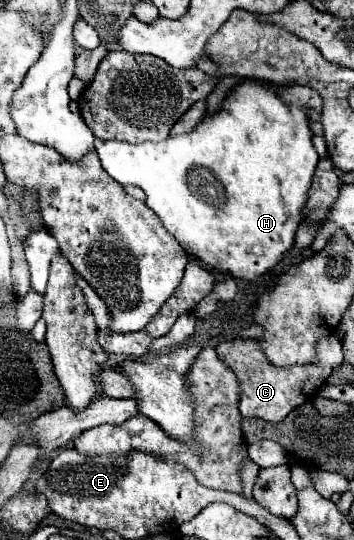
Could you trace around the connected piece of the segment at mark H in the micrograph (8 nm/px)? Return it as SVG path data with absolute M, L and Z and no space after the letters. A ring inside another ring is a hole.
M244 80L244 82L238 82L232 92L224 98L222 106L218 112L214 114L206 114L202 118L202 122L190 132L190 134L182 134L182 136L174 136L174 138L166 138L158 144L154 142L142 142L142 144L126 144L126 142L106 142L106 140L100 140L96 138L96 152L100 156L100 162L102 162L102 168L114 178L118 180L120 184L136 184L140 186L144 192L146 192L146 206L152 208L158 218L162 220L162 224L166 226L166 230L192 254L196 256L200 262L204 262L206 266L210 268L216 268L220 272L230 272L232 276L236 278L244 278L244 280L254 280L258 276L262 276L266 270L270 270L272 266L276 266L282 258L282 254L294 244L294 234L296 234L296 228L302 220L302 214L300 210L304 208L306 200L308 200L308 190L310 190L310 184L312 184L312 176L314 176L314 170L316 170L316 164L318 164L318 154L314 152L314 144L312 144L312 130L308 126L308 110L314 108L316 111L322 111L322 98L318 96L316 90L310 90L306 86L284 86L280 88L284 92L274 92L274 86L268 86L268 84L260 84L260 82L250 82L250 80Z

